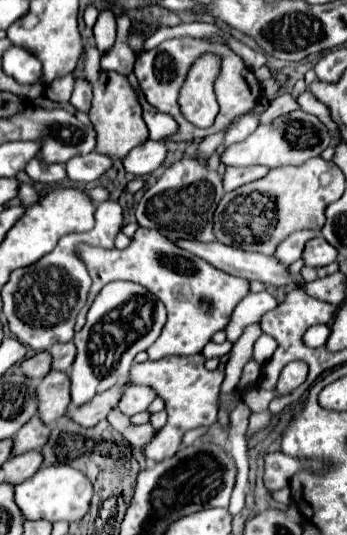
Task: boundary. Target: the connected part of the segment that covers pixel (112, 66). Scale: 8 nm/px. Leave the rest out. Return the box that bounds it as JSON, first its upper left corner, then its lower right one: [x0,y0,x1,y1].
[100,16,134,76]

